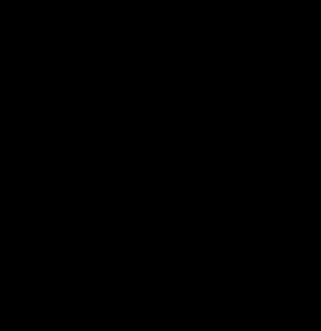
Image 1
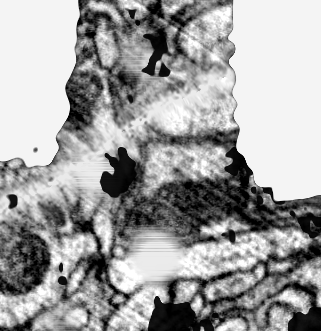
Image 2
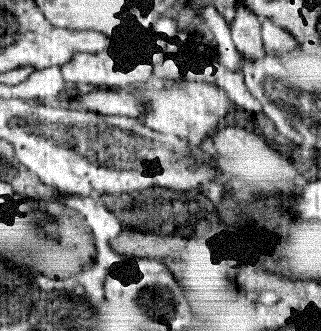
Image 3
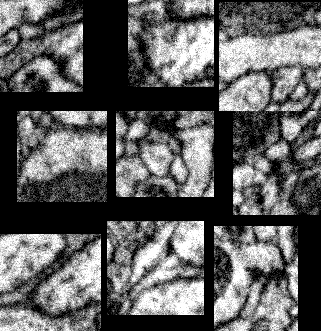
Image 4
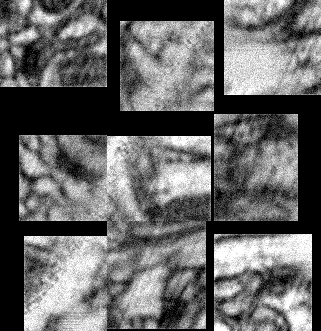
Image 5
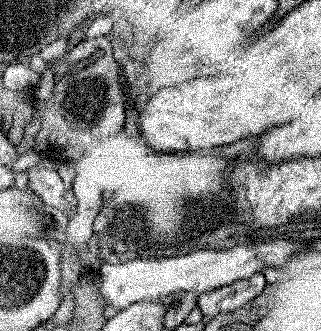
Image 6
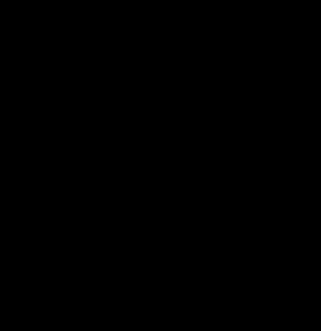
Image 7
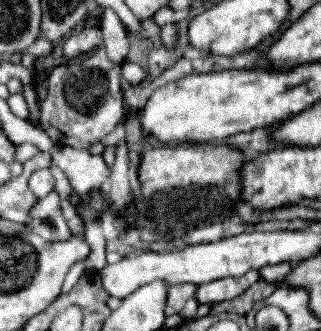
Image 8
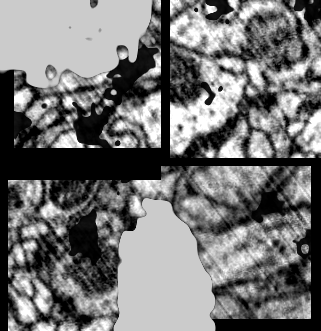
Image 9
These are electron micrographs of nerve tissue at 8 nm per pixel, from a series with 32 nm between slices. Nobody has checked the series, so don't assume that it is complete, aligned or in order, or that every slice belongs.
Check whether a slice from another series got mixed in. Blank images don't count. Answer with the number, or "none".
3

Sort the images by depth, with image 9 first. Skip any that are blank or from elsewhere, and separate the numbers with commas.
9, 5, 8, 2, 4, 6

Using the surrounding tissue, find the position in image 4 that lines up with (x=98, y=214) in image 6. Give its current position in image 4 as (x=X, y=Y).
(x=207, y=185)

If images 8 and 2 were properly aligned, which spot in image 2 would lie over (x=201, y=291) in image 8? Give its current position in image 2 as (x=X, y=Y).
(x=209, y=286)

